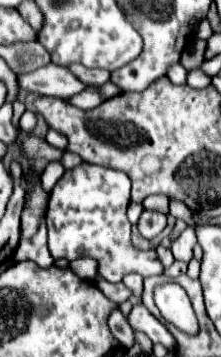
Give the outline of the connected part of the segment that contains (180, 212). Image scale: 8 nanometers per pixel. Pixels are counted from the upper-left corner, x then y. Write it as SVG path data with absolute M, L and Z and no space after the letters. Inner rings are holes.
M170 200L170 214L174 218L182 218L186 224L192 224L196 228L196 222L192 220L192 212L182 204L182 202L176 202L176 200Z

